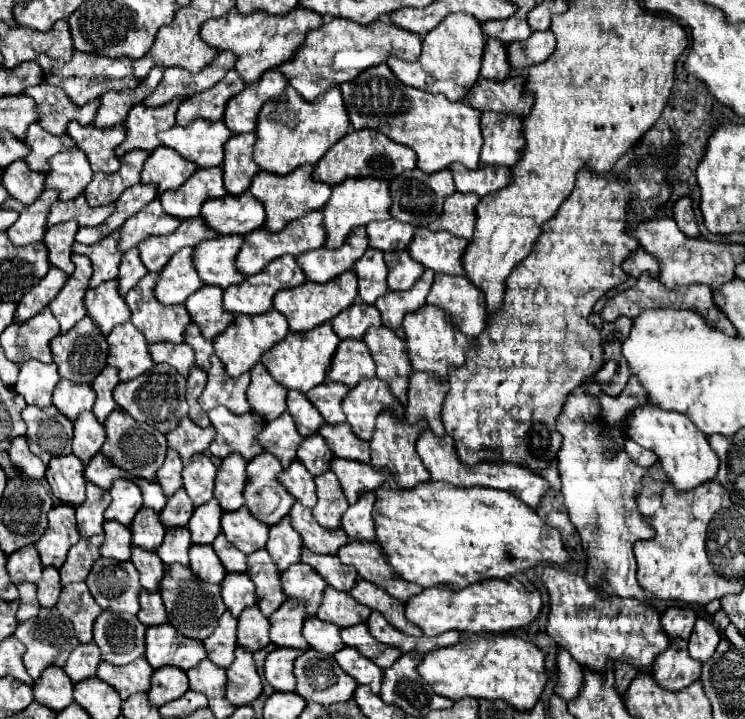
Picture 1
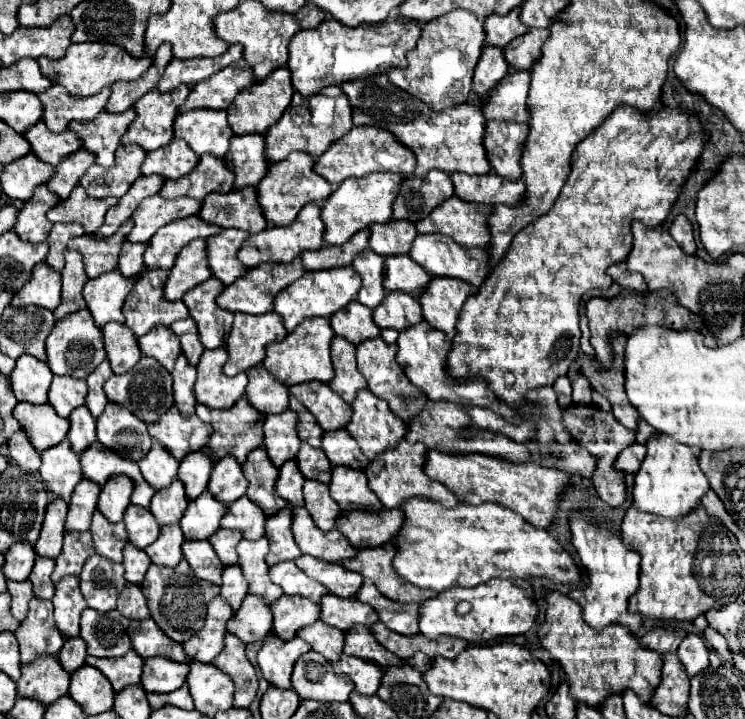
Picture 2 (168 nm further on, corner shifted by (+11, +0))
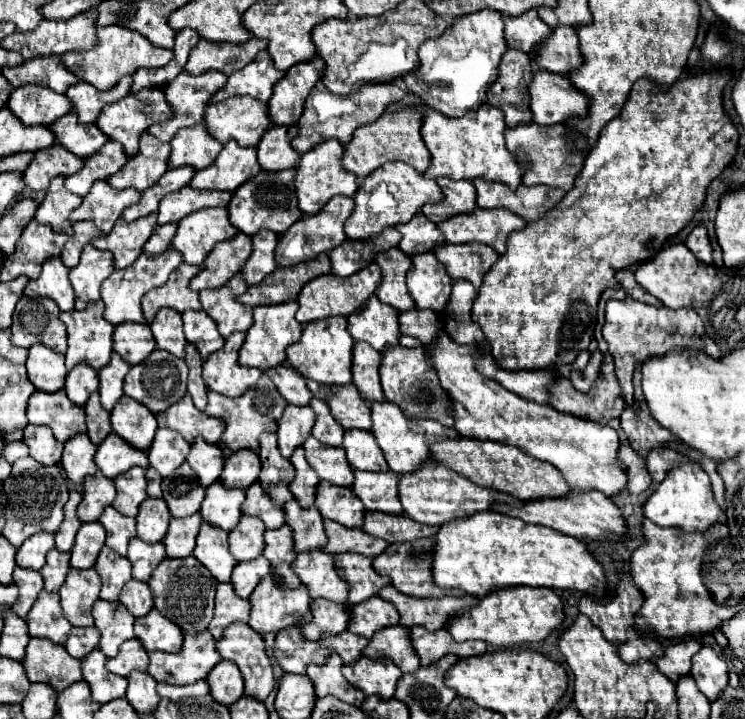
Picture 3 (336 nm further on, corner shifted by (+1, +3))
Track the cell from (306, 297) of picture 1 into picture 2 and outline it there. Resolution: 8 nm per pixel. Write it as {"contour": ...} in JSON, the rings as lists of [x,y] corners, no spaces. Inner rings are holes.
{"contour":[[[352,266],[336,268],[332,272],[306,272],[300,280],[296,280],[296,284],[290,284],[288,288],[284,288],[284,292],[280,292],[280,296],[276,296],[274,310],[284,318],[286,330],[292,332],[306,318],[314,318],[314,316],[330,318],[334,312],[338,312],[340,308],[344,308],[348,302],[356,298],[360,286],[362,280]]]}

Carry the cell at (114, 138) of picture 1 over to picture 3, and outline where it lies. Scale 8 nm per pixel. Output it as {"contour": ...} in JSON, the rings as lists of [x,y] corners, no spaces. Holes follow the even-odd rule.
{"contour":[[[154,87],[154,89],[142,89],[136,95],[126,95],[124,99],[106,105],[106,109],[102,109],[102,115],[98,115],[98,119],[94,123],[96,123],[96,127],[102,133],[106,133],[108,139],[122,143],[124,153],[128,157],[134,157],[138,153],[140,133],[144,133],[150,125],[166,121],[166,119],[170,119],[170,107],[168,107],[168,103],[164,99],[164,91],[158,89],[158,87]]]}

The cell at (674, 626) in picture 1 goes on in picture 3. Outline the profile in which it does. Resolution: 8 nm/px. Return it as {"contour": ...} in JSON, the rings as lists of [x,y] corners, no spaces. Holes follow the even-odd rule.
{"contour":[[[684,639],[678,643],[670,643],[664,647],[664,655],[656,659],[658,669],[670,677],[670,681],[676,681],[680,675],[690,673],[690,665],[692,665],[692,655],[698,653],[698,649],[702,647],[700,641],[696,639]]]}

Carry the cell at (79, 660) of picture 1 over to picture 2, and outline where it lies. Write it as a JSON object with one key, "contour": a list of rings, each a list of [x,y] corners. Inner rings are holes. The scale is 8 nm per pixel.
{"contour":[[[80,636],[66,638],[64,648],[58,654],[58,660],[60,660],[62,668],[68,670],[68,672],[74,672],[76,668],[80,668],[84,664],[84,658],[86,658],[86,644],[84,644],[84,640],[80,640]]]}

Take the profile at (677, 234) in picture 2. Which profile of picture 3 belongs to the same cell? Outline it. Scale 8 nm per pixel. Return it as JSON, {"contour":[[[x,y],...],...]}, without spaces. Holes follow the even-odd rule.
{"contour":[[[700,223],[696,225],[688,239],[686,239],[686,247],[704,263],[712,263],[712,247],[708,243],[708,235],[706,235],[706,227]]]}

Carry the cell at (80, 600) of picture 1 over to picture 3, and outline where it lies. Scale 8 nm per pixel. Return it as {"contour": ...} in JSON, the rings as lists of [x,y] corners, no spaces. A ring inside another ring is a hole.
{"contour":[[[70,569],[66,583],[60,589],[62,613],[74,627],[90,627],[92,615],[90,609],[98,601],[100,577],[94,569],[78,571]]]}

